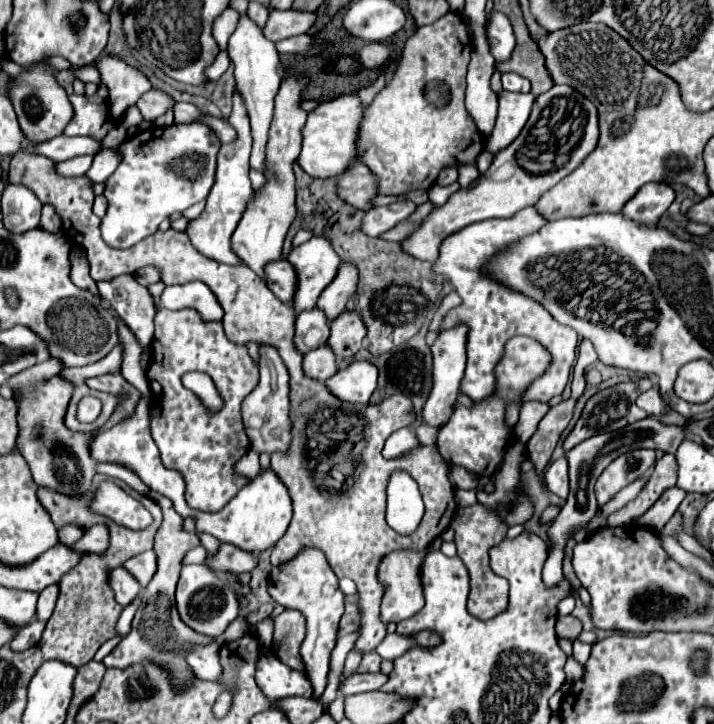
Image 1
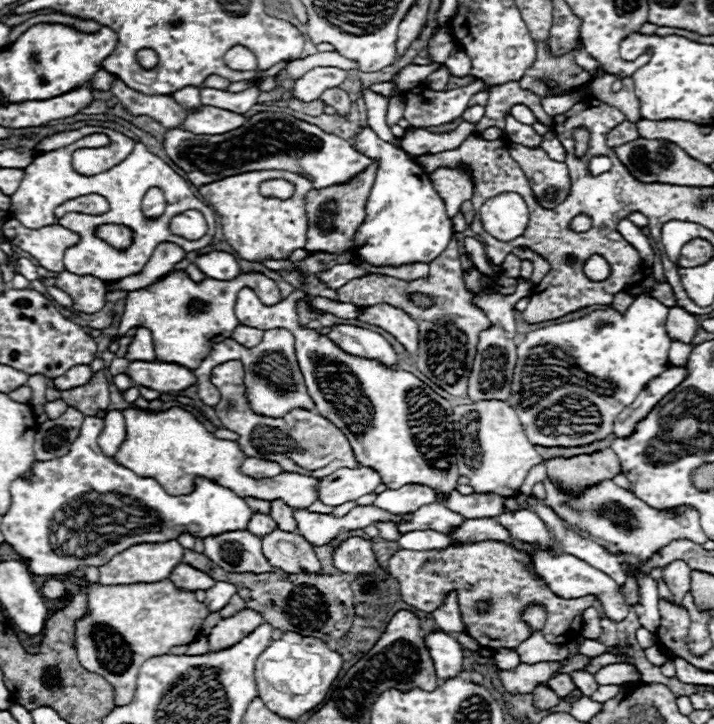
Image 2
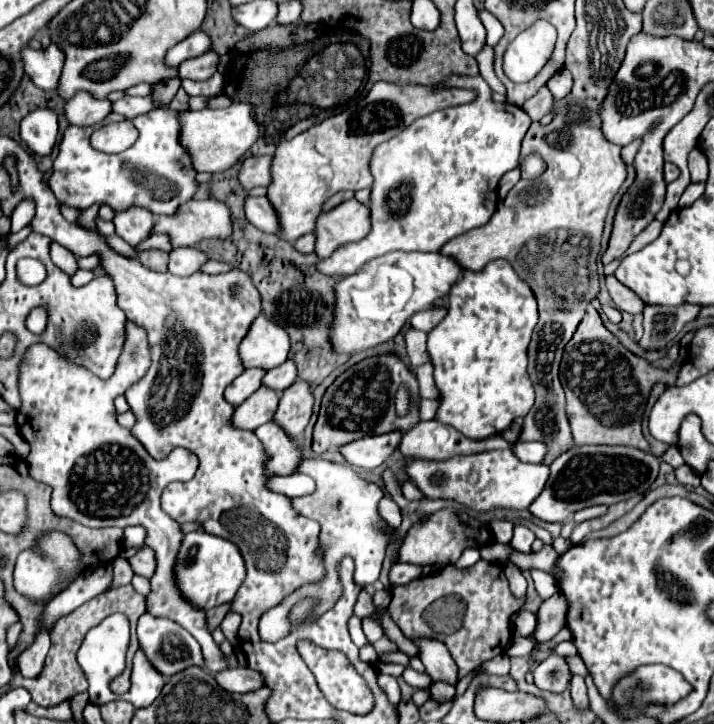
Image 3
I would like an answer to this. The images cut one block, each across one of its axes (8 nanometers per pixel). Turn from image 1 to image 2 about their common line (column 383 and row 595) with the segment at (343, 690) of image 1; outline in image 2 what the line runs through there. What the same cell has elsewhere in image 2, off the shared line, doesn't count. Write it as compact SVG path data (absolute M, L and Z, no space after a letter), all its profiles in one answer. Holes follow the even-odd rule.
M676 560L674 564L664 568L664 580L666 580L666 586L670 588L670 592L674 594L676 604L681 604L682 598L690 590L690 572L692 572L692 568L686 566L682 560Z

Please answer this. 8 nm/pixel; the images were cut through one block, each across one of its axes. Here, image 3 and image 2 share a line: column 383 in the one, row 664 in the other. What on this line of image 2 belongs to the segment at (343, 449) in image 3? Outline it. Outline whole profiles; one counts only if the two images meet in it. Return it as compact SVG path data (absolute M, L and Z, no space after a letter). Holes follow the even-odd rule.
M432 632L426 636L426 646L436 666L438 680L456 678L464 666L464 650L462 646L444 632Z

